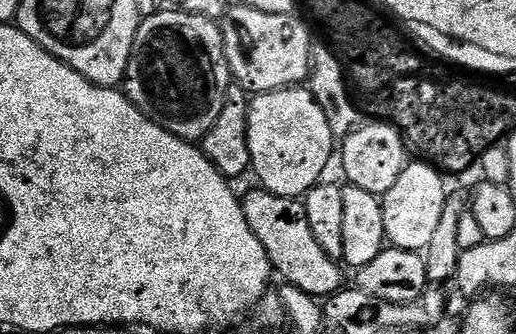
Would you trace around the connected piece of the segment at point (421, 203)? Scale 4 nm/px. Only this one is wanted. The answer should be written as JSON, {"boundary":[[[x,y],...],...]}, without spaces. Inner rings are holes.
{"boundary":[[[420,159],[406,164],[403,175],[381,197],[383,207],[383,227],[386,242],[394,249],[415,249],[423,251],[431,243],[435,230],[439,227],[439,218],[443,215],[447,188],[446,178],[437,166]]]}

